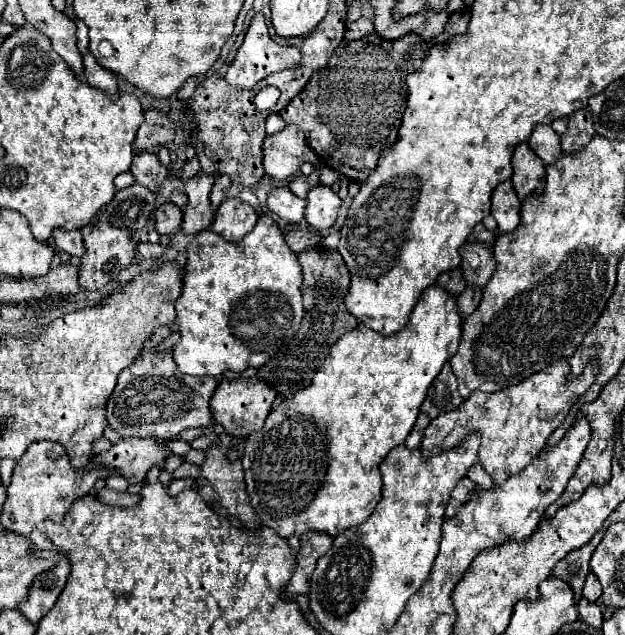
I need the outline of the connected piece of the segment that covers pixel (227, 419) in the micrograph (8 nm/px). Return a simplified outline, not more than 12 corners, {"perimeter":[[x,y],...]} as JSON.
{"perimeter":[[224,378],[210,412],[226,434],[264,426],[276,394],[256,378]]}

